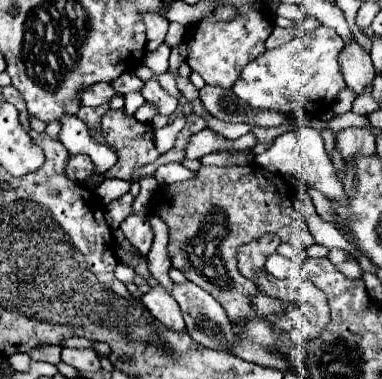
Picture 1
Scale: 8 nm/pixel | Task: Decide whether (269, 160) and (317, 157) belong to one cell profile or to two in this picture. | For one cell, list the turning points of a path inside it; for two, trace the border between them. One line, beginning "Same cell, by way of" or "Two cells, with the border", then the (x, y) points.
Same cell, by way of (304, 157)

